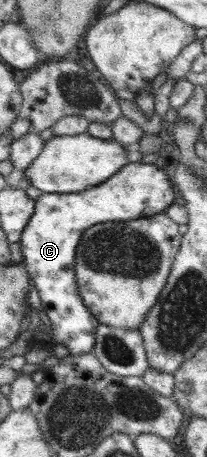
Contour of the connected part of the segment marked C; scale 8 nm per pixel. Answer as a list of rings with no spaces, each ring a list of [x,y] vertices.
[[[130,162],[124,165],[113,177],[97,186],[86,188],[84,193],[42,193],[35,201],[34,213],[28,220],[20,238],[20,251],[24,258],[29,279],[34,281],[43,310],[46,311],[51,321],[50,333],[54,344],[64,345],[70,354],[84,355],[91,353],[96,337],[96,327],[99,321],[86,309],[80,297],[78,283],[74,273],[75,250],[82,234],[92,225],[104,223],[104,221],[130,221],[140,217],[152,217],[156,213],[162,213],[174,204],[176,192],[173,182],[168,179],[165,171],[154,164],[143,162]]]

